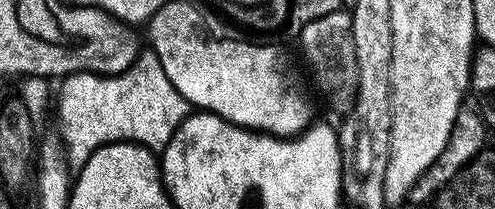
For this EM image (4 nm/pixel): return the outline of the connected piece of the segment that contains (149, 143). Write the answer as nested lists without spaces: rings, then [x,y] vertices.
[[[151,51],[141,52],[135,63],[125,73],[101,75],[98,73],[69,73],[59,82],[60,102],[55,102],[54,111],[60,116],[58,134],[64,145],[64,155],[67,164],[73,170],[80,170],[103,145],[113,145],[116,141],[134,141],[137,145],[144,145],[153,151],[163,151],[170,143],[174,131],[189,116],[190,106],[184,97],[166,79],[166,71],[158,59],[158,55]]]

